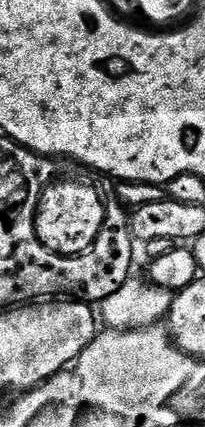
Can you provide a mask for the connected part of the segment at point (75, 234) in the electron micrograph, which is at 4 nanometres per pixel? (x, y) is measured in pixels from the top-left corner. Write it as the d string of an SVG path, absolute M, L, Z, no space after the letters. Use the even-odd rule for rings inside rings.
M60 181L47 184L40 195L32 230L40 243L60 255L80 255L92 247L105 221L107 206L104 199L90 185Z

